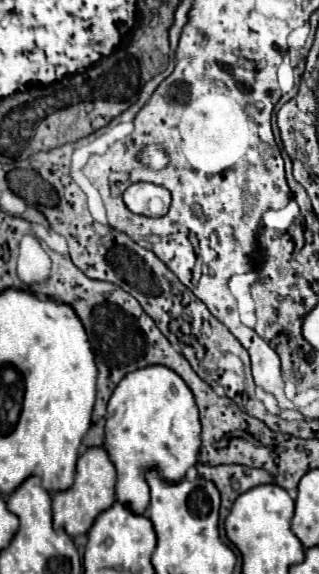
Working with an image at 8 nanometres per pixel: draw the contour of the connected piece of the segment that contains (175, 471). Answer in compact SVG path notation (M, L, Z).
M162 364L128 372L114 388L108 402L104 448L118 472L118 502L126 504L132 512L144 514L148 506L148 484L144 480L146 468L158 468L166 480L176 482L198 462L200 420L188 384Z

